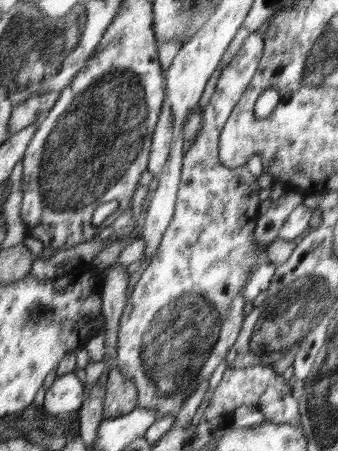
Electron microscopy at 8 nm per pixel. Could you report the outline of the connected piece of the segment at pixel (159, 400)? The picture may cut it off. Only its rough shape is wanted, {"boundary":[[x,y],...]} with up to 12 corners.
{"boundary":[[250,33],[185,150],[172,221],[121,313],[156,421],[225,359],[266,256],[263,194],[217,156]]}

